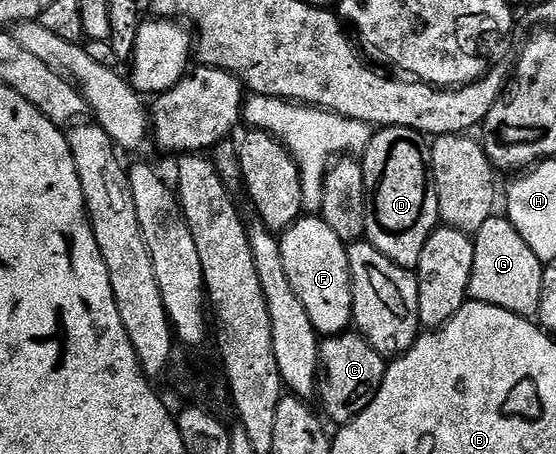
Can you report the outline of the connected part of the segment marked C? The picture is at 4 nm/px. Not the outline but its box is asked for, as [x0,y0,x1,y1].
[317,333,387,425]

